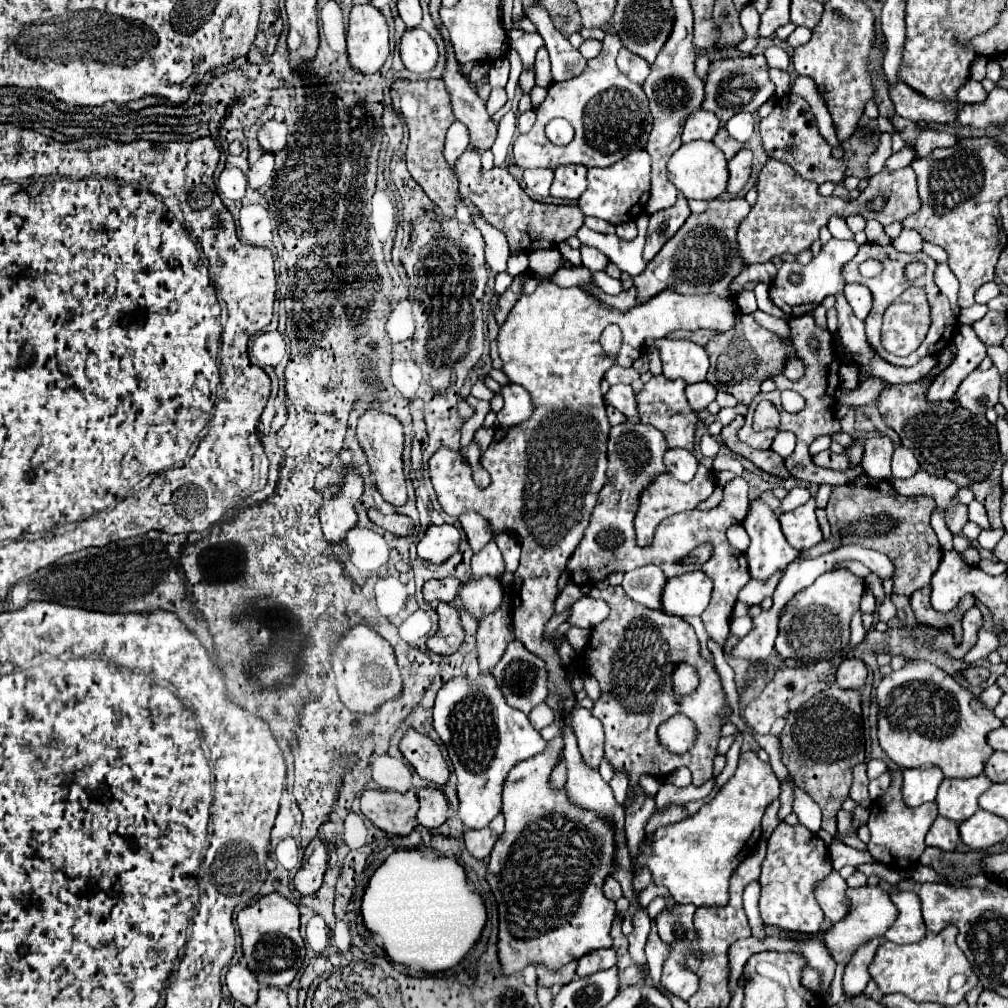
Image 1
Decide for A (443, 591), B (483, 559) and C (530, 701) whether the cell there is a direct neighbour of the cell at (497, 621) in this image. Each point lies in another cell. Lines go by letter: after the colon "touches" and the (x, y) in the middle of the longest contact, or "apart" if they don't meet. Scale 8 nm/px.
A: apart
B: apart
C: touches (501, 656)

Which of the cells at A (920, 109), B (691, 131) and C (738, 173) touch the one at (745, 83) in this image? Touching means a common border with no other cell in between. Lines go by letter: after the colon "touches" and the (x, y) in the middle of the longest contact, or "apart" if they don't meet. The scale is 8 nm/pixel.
A: apart
B: touches (713, 113)
C: apart

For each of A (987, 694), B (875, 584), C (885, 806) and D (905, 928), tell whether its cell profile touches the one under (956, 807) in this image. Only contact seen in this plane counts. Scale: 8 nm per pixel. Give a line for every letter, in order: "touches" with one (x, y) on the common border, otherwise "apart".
A: apart
B: apart
C: touches (936, 807)
D: apart

